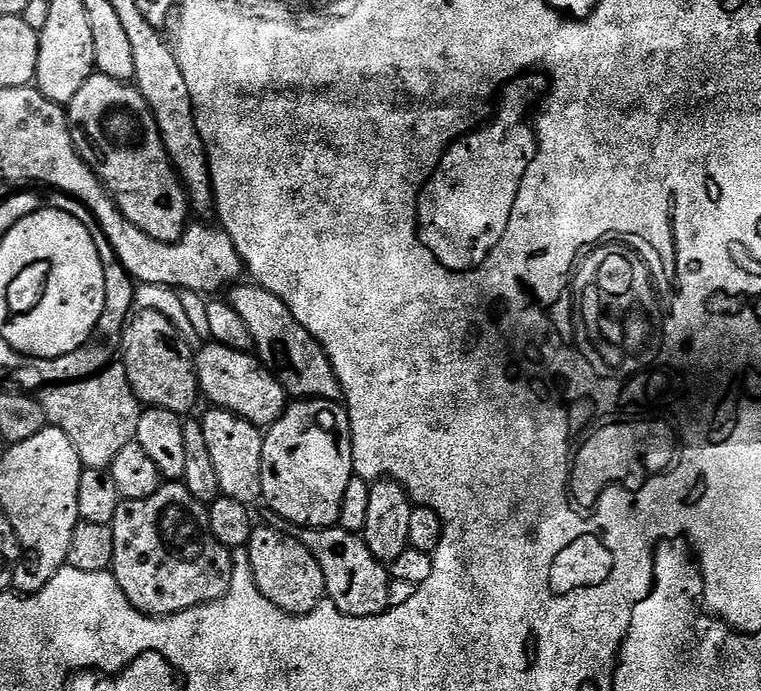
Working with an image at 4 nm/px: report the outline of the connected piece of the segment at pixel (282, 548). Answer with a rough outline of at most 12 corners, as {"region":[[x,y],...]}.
{"region":[[256,526],[246,547],[258,590],[289,616],[325,599],[302,542]]}

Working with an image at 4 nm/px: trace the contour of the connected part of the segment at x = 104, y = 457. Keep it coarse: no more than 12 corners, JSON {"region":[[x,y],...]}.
{"region":[[123,363],[38,399],[85,468],[111,469],[142,405]]}

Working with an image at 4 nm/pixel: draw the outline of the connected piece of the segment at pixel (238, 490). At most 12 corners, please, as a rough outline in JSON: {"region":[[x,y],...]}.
{"region":[[213,407],[202,416],[223,495],[260,495],[264,436]]}

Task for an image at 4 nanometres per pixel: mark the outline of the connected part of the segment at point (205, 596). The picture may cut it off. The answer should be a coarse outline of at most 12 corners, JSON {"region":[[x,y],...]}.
{"region":[[184,483],[121,500],[110,571],[139,612],[228,593],[232,552]]}

